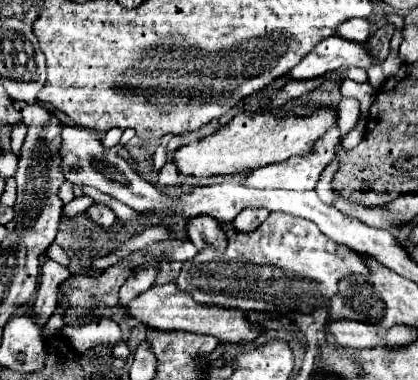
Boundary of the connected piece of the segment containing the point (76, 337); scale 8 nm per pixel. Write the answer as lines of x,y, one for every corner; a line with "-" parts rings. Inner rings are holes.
111,318
93,320
85,326
65,326
63,336
77,354
85,354
97,344
115,344
123,340
121,328

